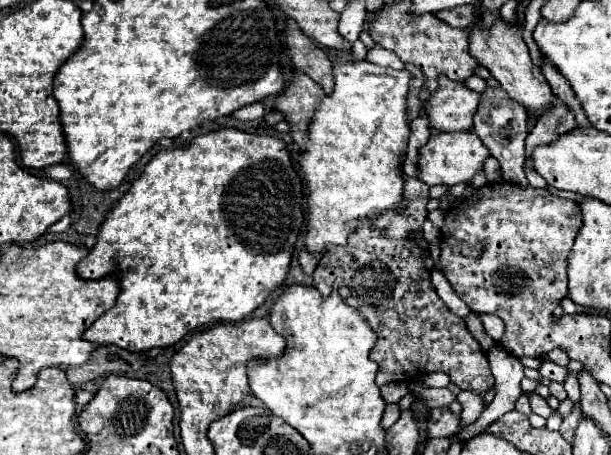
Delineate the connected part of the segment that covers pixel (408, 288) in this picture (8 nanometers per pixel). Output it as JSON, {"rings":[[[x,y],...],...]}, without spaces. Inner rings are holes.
{"rings":[[[405,177],[403,183],[403,201],[397,211],[387,211],[381,217],[373,221],[359,221],[355,233],[347,239],[345,247],[335,247],[329,245],[327,251],[323,253],[315,273],[313,273],[313,287],[319,289],[321,295],[331,293],[333,277],[341,277],[339,283],[339,295],[341,299],[359,309],[365,317],[365,321],[371,325],[371,329],[377,335],[377,343],[369,357],[379,365],[375,383],[381,387],[385,383],[393,381],[407,381],[415,375],[425,375],[431,371],[443,371],[449,375],[451,383],[455,383],[463,391],[473,391],[473,393],[487,393],[493,387],[493,375],[489,369],[489,361],[477,341],[473,341],[471,333],[467,331],[467,325],[461,317],[451,313],[445,303],[439,299],[431,285],[431,275],[423,265],[423,249],[417,247],[415,241],[409,241],[409,231],[419,231],[421,225],[425,223],[427,217],[427,201],[429,201],[429,187],[421,183],[415,177]],[[375,221],[395,221],[393,225],[385,225],[383,229],[377,229]]]}

